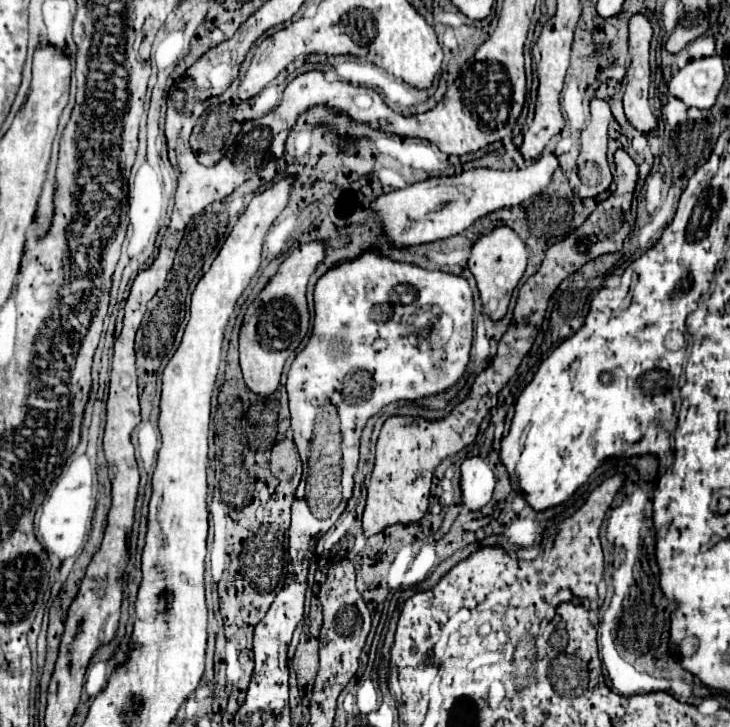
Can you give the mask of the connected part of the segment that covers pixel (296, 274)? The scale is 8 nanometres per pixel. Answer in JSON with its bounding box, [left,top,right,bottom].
[240,242,326,396]

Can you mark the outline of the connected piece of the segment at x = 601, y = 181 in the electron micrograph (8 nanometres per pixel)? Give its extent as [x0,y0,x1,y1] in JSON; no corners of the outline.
[572,98,613,198]

